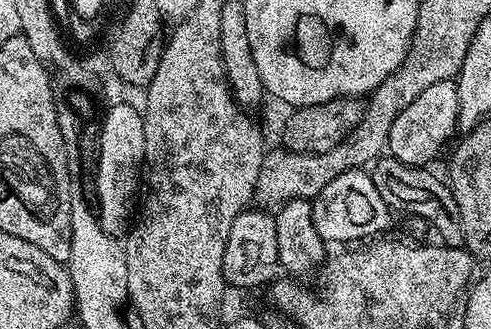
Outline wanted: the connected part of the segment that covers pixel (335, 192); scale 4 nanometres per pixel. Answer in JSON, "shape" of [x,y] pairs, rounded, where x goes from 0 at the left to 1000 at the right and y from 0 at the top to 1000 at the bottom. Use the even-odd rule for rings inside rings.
{"shape":[[[713,514],[707,526],[686,532],[686,544],[678,544],[678,556],[670,556],[652,581],[648,599],[633,611],[633,638],[637,641],[637,690],[646,690],[646,714],[654,714],[654,726],[662,739],[674,733],[723,733],[715,739],[731,739],[737,720],[745,726],[764,726],[774,714],[786,711],[788,693],[796,684],[796,660],[800,638],[790,629],[768,571],[762,568],[756,526],[739,514]]]}

